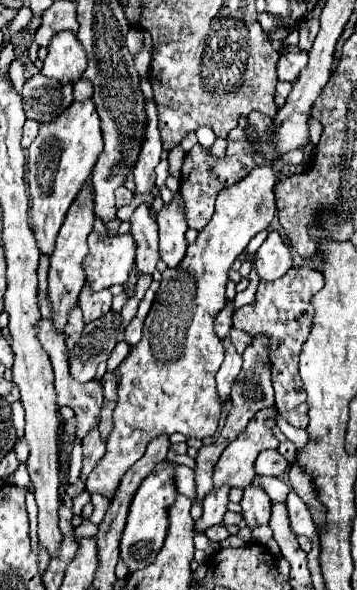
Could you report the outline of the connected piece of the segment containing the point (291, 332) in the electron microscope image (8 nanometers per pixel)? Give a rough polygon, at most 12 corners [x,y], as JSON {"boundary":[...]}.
{"boundary":[[305,265],[259,283],[233,327],[271,339],[279,415],[309,423],[299,353],[323,273]]}

